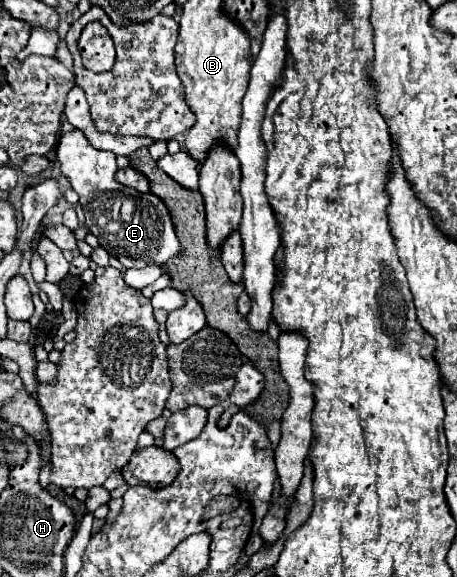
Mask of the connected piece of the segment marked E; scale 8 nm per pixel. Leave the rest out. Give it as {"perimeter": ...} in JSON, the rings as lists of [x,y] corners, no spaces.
{"perimeter":[[[74,129],[60,135],[56,157],[60,161],[62,175],[70,179],[72,189],[80,195],[88,229],[98,237],[100,245],[126,269],[142,269],[148,265],[164,267],[168,259],[178,257],[182,245],[174,233],[166,203],[154,193],[138,193],[136,189],[114,181],[114,171],[118,171],[114,153],[94,149],[90,141],[86,141],[86,137]]]}

